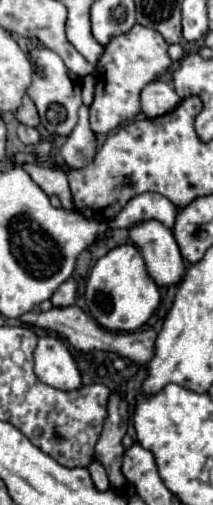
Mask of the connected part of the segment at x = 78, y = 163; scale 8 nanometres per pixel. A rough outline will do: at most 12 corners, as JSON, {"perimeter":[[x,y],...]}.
{"perimeter":[[88,106],[60,148],[64,164],[80,170],[94,160],[96,136],[88,126]]}

